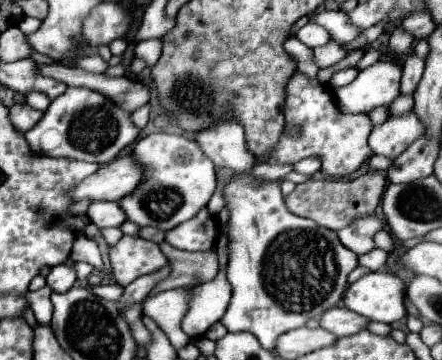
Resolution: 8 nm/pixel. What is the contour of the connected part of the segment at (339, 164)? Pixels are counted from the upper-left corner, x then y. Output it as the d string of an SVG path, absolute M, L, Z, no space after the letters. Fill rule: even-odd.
M296 72L286 88L286 122L288 124L296 124L300 126L300 132L290 138L290 136L280 136L280 142L278 146L272 150L272 158L270 158L270 164L296 164L298 160L302 158L308 158L308 156L320 156L322 158L322 172L326 176L332 176L332 178L342 178L344 174L350 174L354 170L358 170L370 156L370 148L368 148L368 134L372 130L372 122L368 116L354 116L354 114L342 114L338 110L338 106L334 104L334 98L332 98L332 92L320 84L320 82L312 82L308 80L304 74Z

